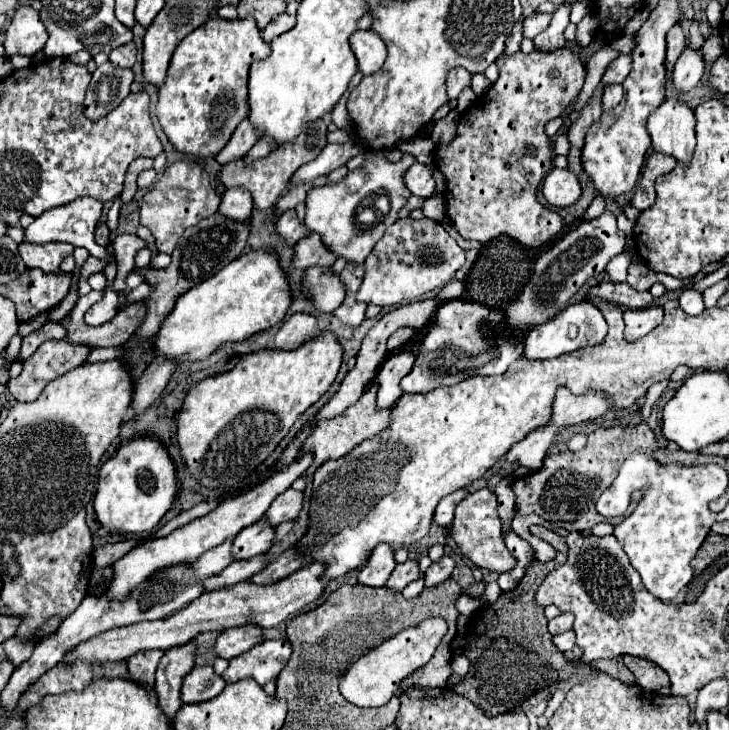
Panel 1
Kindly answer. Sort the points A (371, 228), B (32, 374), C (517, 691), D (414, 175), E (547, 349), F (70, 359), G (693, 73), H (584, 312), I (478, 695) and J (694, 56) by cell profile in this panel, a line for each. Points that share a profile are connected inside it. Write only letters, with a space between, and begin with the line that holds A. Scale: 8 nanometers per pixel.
A
B F
C I
D
E H
G J

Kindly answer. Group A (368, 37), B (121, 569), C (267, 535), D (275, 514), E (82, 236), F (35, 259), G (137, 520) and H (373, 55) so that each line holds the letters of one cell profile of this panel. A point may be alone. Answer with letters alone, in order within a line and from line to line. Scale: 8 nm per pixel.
A H
B
C
D
E
F
G

